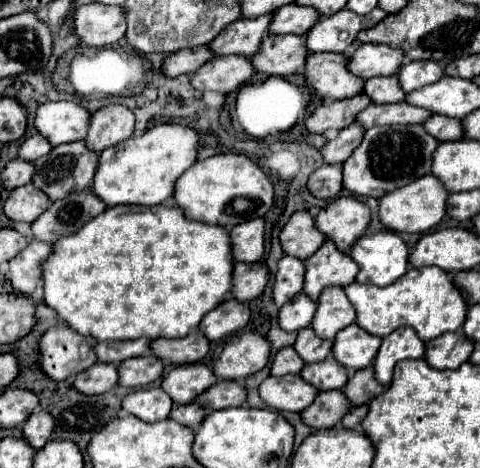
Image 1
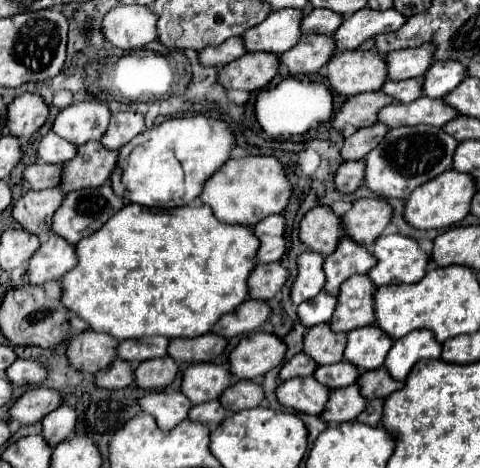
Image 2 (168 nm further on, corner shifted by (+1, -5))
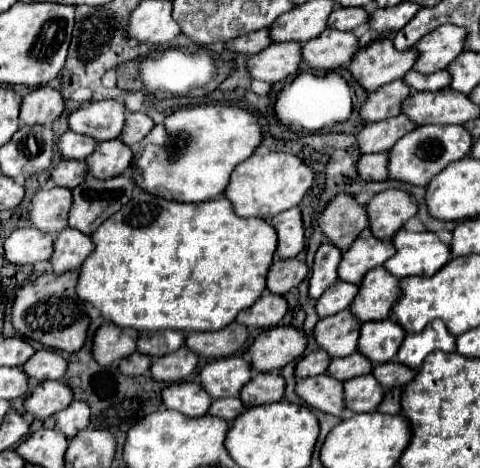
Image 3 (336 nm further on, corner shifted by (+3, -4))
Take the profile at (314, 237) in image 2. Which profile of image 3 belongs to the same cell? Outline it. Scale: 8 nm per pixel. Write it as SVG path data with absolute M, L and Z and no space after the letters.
M338 194L320 216L320 228L334 246L348 250L356 236L368 226L368 214L366 218L364 214L364 206L358 204L352 194Z

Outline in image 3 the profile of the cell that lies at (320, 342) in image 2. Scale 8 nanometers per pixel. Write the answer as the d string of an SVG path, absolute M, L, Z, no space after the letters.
M346 308L334 316L326 316L316 324L316 342L332 358L348 356L358 350L362 322Z

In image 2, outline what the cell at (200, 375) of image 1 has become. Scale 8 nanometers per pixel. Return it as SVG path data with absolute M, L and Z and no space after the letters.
M196 363L188 365L182 373L180 393L184 393L192 405L218 399L222 391L232 383L232 375L226 365Z

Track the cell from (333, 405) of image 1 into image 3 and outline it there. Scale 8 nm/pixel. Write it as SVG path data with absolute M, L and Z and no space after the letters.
M374 374L356 376L344 382L346 406L352 412L374 412L384 398L384 388Z

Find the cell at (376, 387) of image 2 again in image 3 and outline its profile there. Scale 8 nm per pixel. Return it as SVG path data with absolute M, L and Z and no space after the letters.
M386 362L374 366L372 374L384 388L396 388L396 386L406 386L418 374L418 370L408 368L400 362Z

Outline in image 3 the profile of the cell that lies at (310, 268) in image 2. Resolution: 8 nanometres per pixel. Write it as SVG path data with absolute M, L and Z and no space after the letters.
M322 244L316 252L312 274L310 274L310 298L318 300L328 286L338 280L338 264L342 260L342 250L332 244Z

